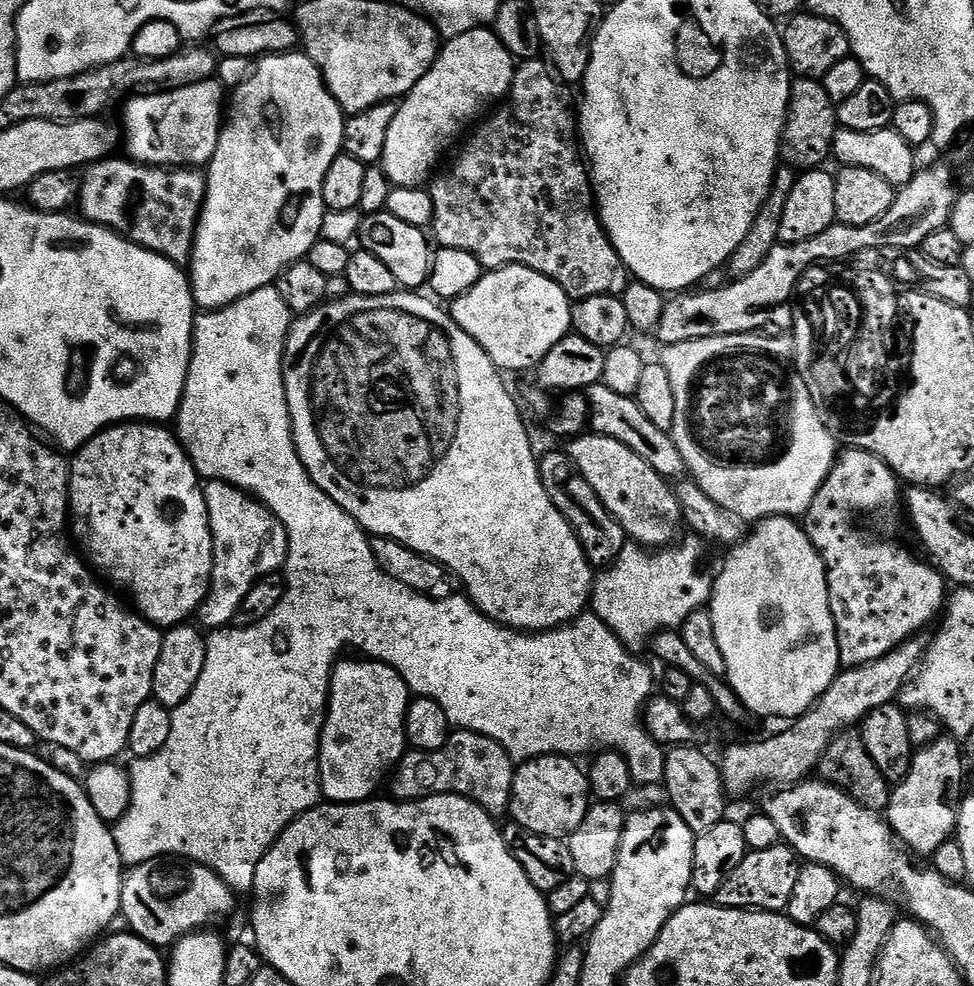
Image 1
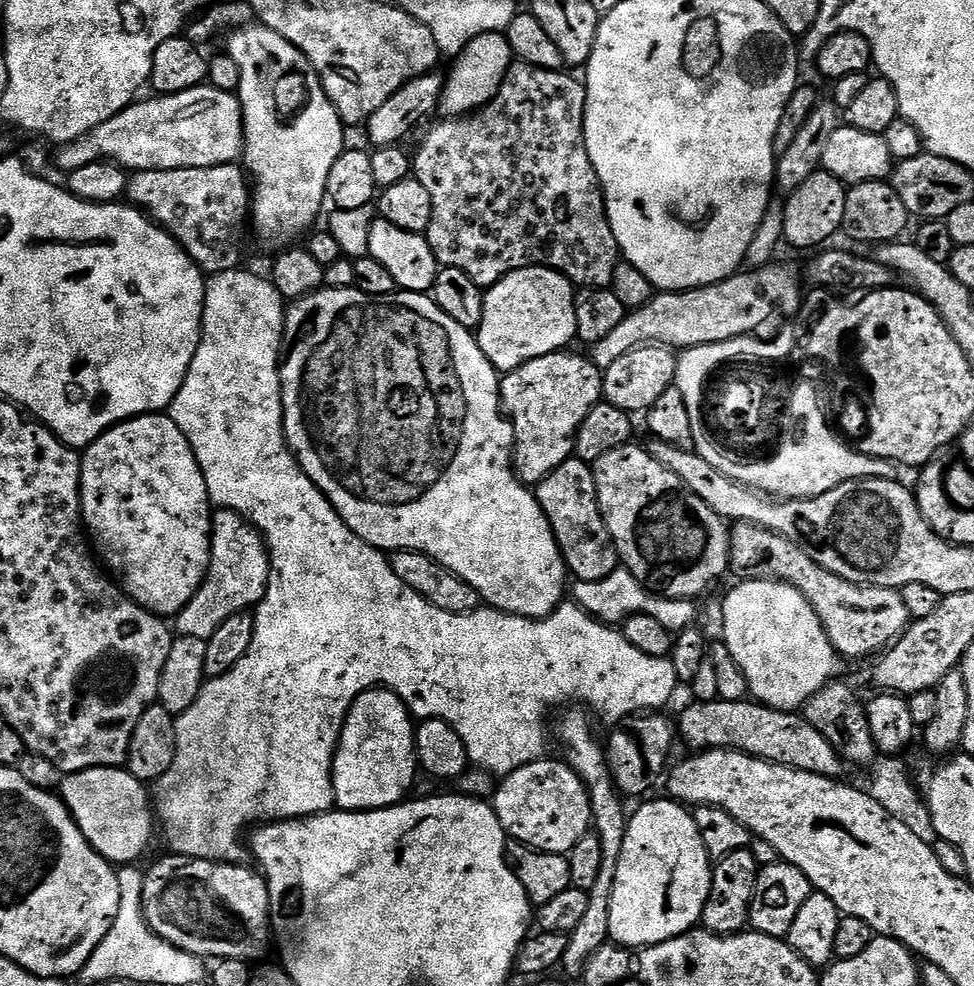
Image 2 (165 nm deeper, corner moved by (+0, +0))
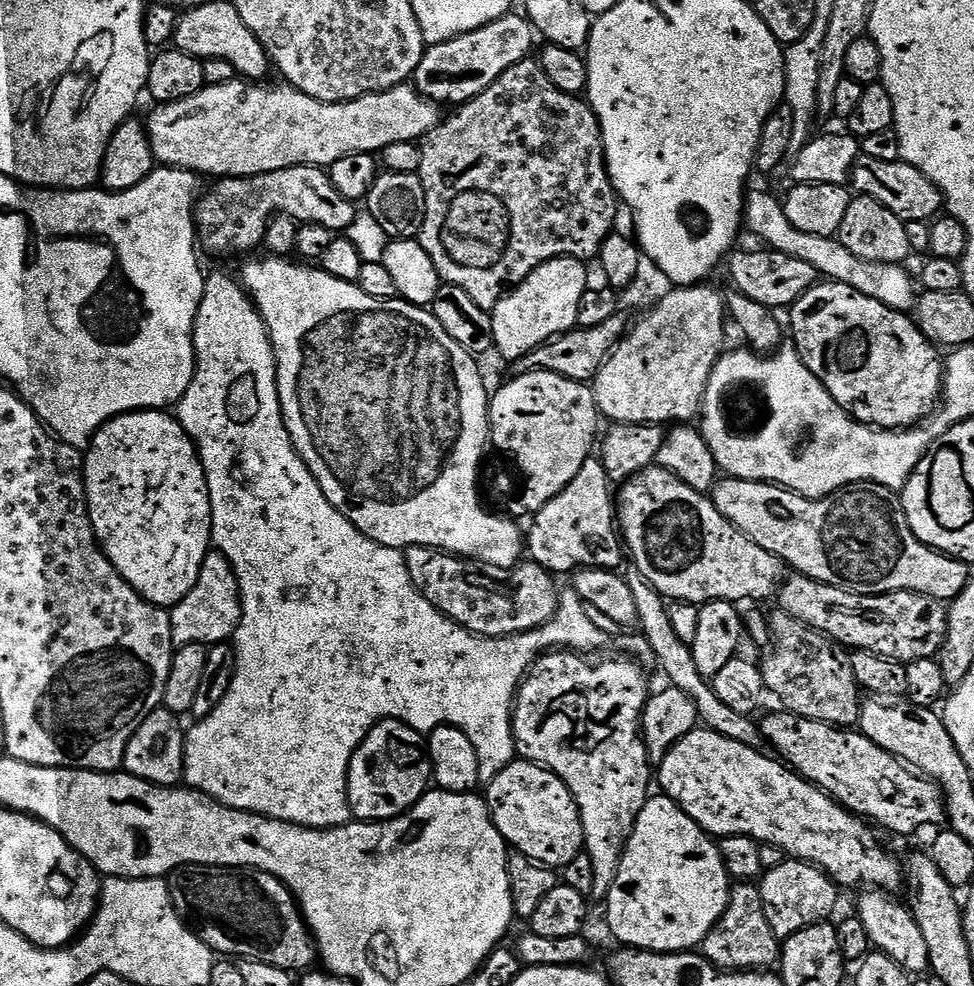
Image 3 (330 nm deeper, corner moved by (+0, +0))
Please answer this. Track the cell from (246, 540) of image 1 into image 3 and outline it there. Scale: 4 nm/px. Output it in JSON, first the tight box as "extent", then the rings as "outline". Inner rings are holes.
{"extent":[171,551,240,646],"outline":[[[209,551],[202,562],[198,582],[194,582],[194,590],[182,598],[182,602],[171,609],[172,613],[172,642],[173,645],[203,644],[211,646],[231,641],[236,635],[236,627],[240,625],[240,587],[236,582],[230,562],[218,551]]]}

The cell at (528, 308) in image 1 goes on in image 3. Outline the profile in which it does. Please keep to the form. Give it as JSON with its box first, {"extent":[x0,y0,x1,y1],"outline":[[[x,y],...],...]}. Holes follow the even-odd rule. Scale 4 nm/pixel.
{"extent":[490,256,590,360],"outline":[[[559,256],[539,264],[524,281],[504,293],[490,310],[492,314],[492,342],[495,351],[508,360],[521,360],[538,346],[556,336],[563,336],[576,328],[578,302],[590,287],[589,265],[573,256]]]}

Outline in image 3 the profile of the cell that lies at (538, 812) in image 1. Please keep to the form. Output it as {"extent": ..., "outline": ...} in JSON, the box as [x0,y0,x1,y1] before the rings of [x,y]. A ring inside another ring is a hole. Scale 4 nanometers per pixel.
{"extent":[486,758,584,870],"outline":[[[519,758],[486,786],[488,809],[494,826],[515,851],[536,864],[562,870],[584,847],[582,818],[566,782],[549,768]]]}

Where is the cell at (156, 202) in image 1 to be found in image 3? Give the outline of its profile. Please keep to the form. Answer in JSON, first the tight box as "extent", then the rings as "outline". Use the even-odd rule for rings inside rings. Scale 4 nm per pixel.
{"extent":[194,164,358,256],"outline":[[[312,164],[290,166],[257,176],[226,176],[213,184],[216,185],[197,199],[194,219],[199,247],[216,256],[259,249],[273,216],[289,216],[300,224],[326,226],[326,230],[340,234],[347,230],[358,211],[353,201],[342,198],[327,171]]]}

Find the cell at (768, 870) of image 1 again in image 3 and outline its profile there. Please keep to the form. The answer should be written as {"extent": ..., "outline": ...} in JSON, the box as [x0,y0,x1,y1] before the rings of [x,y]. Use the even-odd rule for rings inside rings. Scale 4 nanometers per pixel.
{"extent":[758,858,842,938],"outline":[[[786,858],[782,866],[767,869],[759,877],[758,887],[762,894],[762,906],[766,906],[770,930],[781,938],[798,934],[798,930],[806,930],[806,926],[825,923],[842,895],[836,881],[831,880],[823,870],[804,860],[791,858]]]}

